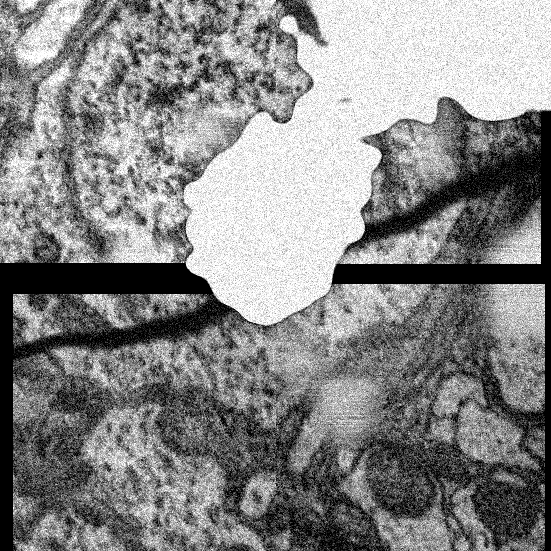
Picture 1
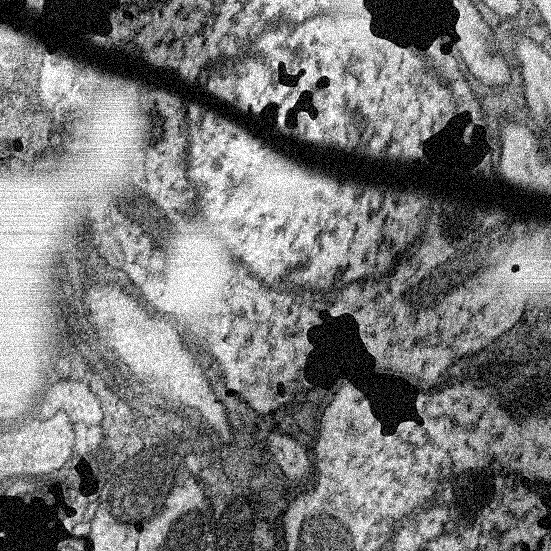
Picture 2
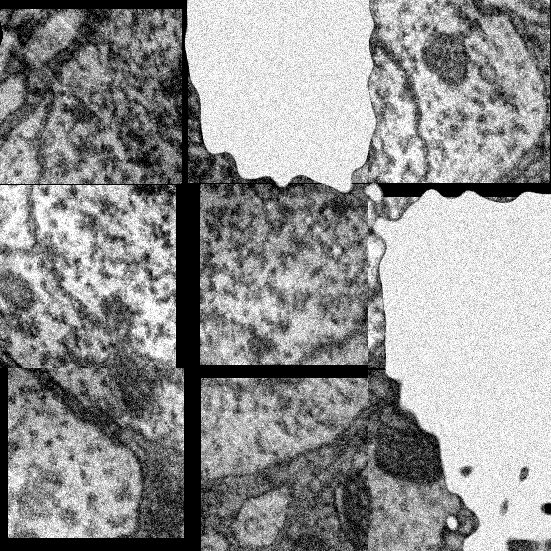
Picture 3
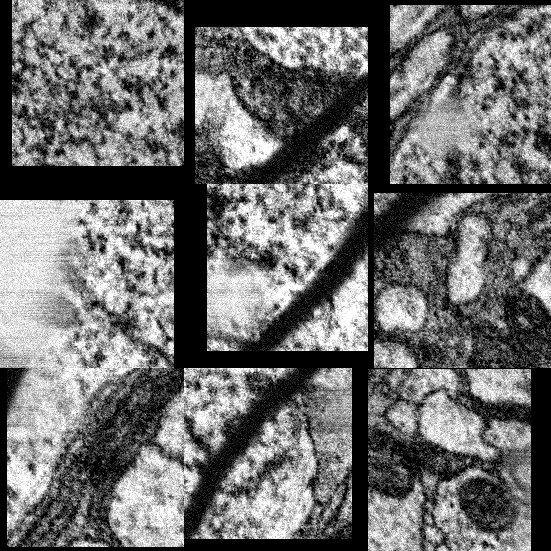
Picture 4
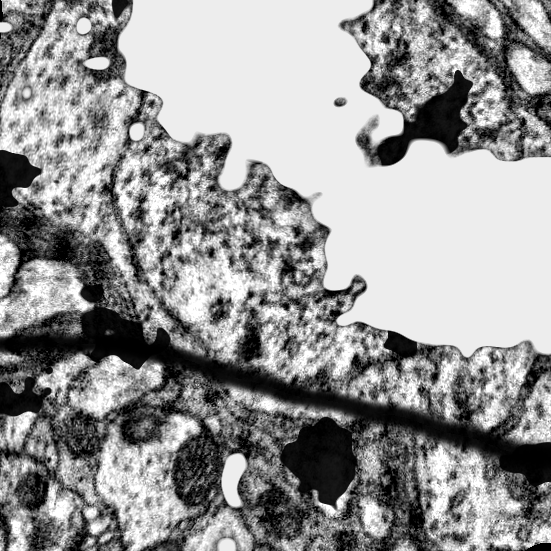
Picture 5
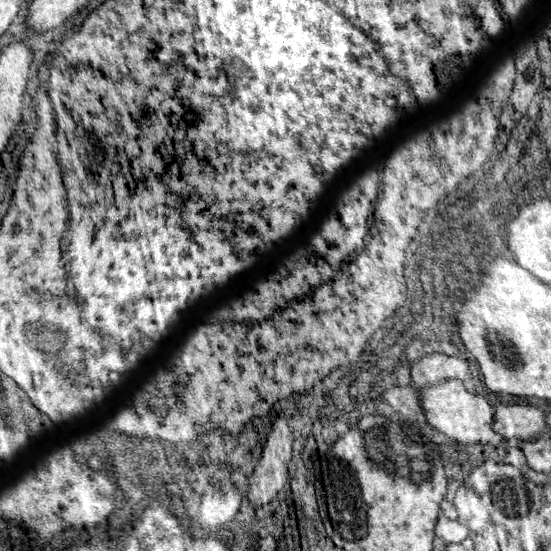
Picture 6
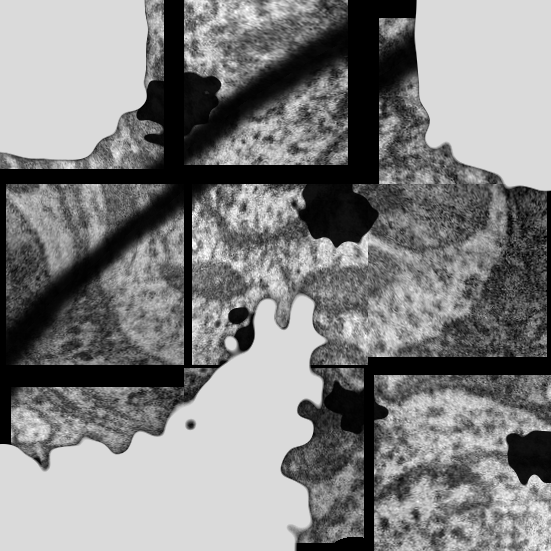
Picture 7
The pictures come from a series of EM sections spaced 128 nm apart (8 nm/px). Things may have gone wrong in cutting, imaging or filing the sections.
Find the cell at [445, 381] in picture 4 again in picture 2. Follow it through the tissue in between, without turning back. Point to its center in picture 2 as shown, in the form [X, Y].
[78, 401]

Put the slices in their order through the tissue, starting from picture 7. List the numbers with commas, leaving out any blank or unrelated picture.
7, 2, 1, 4, 6, 3, 5

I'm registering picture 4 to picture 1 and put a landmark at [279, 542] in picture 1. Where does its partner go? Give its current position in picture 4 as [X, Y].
[466, 358]

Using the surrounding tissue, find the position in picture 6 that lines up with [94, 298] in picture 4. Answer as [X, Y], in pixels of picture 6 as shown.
[112, 318]

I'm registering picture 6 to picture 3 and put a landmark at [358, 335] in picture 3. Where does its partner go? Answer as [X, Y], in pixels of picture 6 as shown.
[324, 300]

